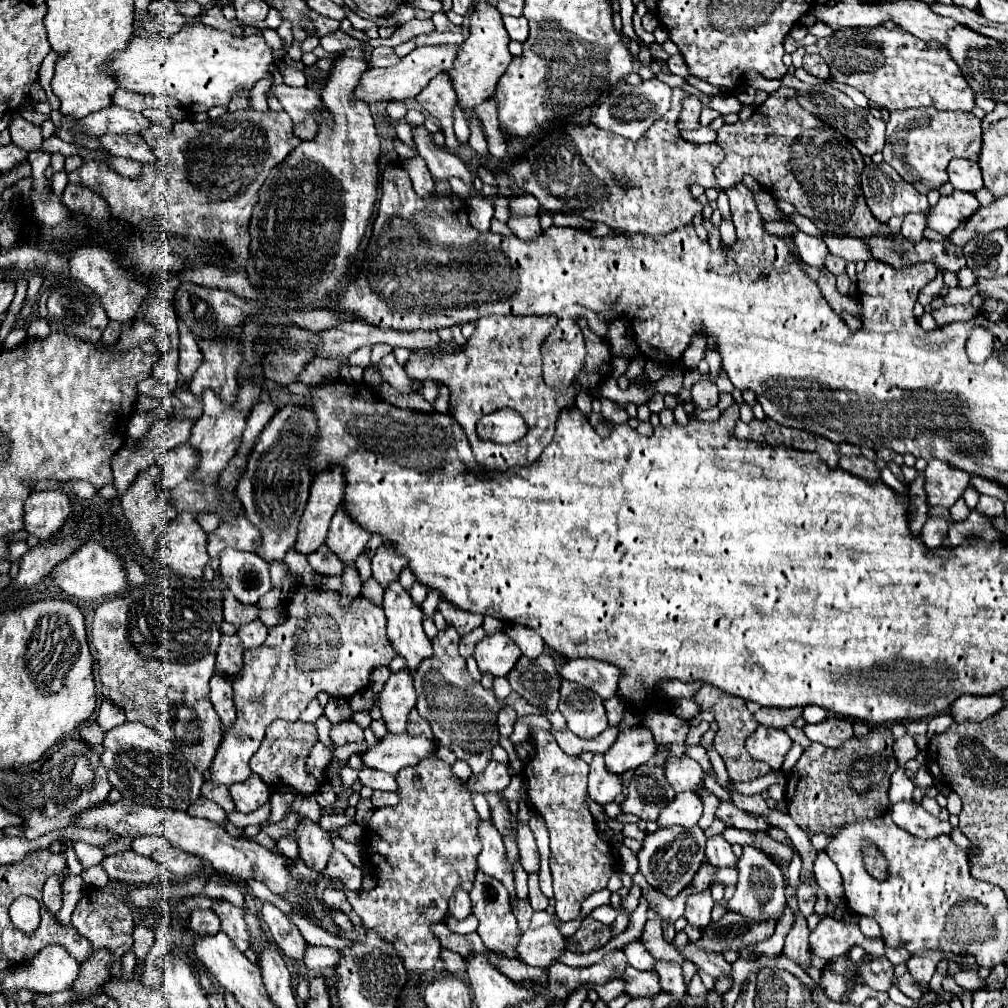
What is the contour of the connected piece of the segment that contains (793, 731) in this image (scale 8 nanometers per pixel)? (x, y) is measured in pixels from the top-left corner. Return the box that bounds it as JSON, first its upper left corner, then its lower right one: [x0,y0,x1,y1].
[785,726,811,748]

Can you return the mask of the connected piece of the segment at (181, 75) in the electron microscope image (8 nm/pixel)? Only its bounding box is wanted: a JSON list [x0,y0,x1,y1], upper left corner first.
[109,14,273,112]

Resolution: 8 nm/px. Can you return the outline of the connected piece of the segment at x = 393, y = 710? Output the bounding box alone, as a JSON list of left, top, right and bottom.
[379,670,415,734]

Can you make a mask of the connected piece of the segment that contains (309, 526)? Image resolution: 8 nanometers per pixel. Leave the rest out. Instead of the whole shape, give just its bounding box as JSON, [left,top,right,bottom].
[295,468,345,552]

